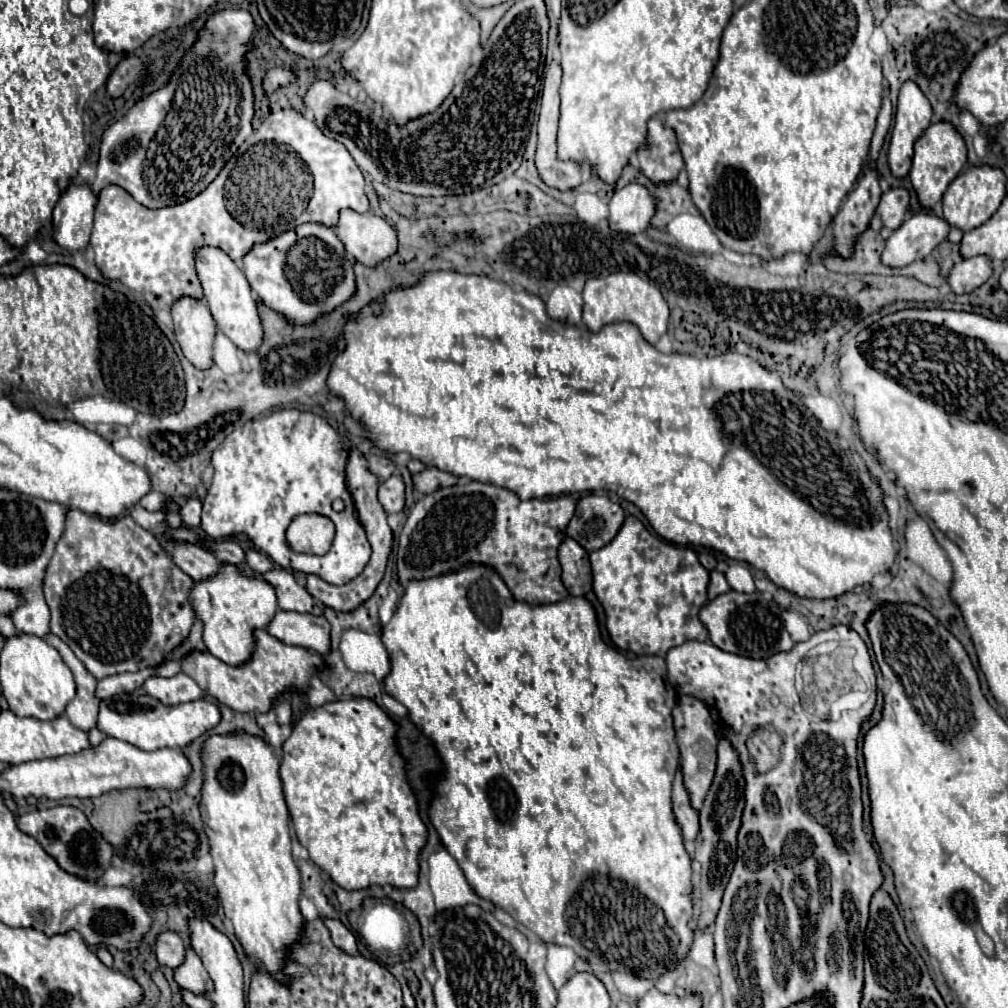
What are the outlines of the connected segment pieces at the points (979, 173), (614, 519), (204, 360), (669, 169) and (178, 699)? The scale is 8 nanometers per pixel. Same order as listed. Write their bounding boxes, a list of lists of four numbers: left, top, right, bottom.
[[943,165,1007,231],[567,495,625,553],[171,299,217,369],[639,147,683,185],[143,673,205,705]]

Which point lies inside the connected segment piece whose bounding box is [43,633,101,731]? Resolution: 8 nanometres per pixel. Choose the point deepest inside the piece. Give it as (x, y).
(83, 711)

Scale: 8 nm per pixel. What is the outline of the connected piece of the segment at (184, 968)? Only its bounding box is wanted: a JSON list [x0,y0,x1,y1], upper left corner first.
[175,947,213,995]

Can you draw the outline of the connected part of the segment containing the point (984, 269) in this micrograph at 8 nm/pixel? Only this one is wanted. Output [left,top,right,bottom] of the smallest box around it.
[945,255,991,295]

